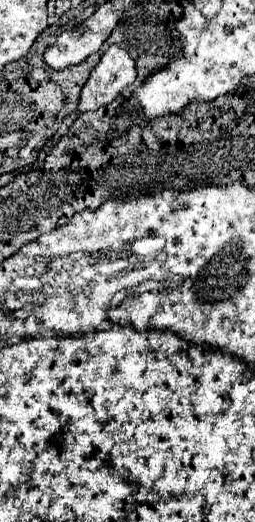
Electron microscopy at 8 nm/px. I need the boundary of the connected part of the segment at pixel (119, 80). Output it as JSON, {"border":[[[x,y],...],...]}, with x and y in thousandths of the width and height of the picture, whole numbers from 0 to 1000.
{"border":[[[427,88],[420,100],[396,107],[388,123],[357,134],[286,222],[341,211],[380,211],[443,195],[482,169],[529,157],[529,146],[529,119],[498,103],[498,96],[467,88]]]}

